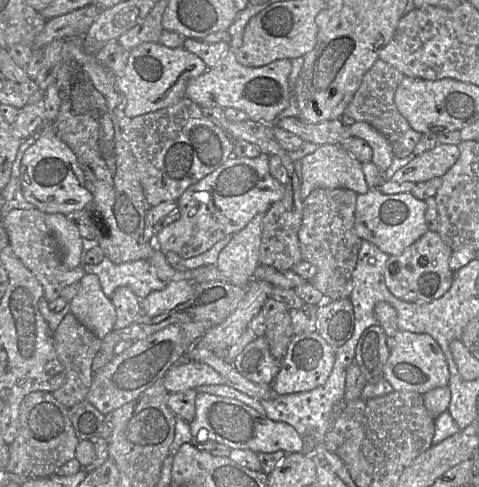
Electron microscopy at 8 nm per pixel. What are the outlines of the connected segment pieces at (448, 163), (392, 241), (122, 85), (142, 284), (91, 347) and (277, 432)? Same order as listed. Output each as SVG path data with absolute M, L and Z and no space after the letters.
M438 144L433 149L416 156L393 175L394 182L425 182L442 177L459 159L457 145Z
M378 187L370 188L367 193L359 194L357 197L354 231L359 238L375 244L389 256L400 255L428 231L425 219L426 209L426 202L415 198L411 192L383 194Z
M145 42L136 46L130 50L127 64L116 78L116 88L126 99L124 115L133 118L176 104L186 97L190 80L207 69L200 57L182 46L169 48L159 42Z
M104 257L99 264L83 265L83 267L86 274L94 274L98 276L101 288L108 298L112 297L117 288L127 286L139 299L142 300L153 291L163 290L167 284L157 277L155 269L148 260L136 260L122 264L115 264L108 258Z
M71 312L61 321L53 336L56 354L65 368L66 379L64 384L52 394L62 405L70 409L75 404L86 400L94 377L92 363L100 350L102 340L79 322Z
M199 392L195 399L195 417L189 423L192 437L200 442L216 441L232 449L249 449L255 453L306 451L305 439L286 422L274 421L243 402L224 396Z

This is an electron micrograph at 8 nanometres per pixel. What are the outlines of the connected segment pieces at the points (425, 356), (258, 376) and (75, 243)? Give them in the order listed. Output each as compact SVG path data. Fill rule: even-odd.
M398 330L394 339L395 345L383 367L383 377L395 391L416 392L423 395L435 388L448 386L450 379L448 363L432 336Z
M264 336L251 341L232 361L232 365L246 379L270 386L280 369L280 361L272 356Z
M45 214L45 222L57 241L63 265L68 269L80 266L82 237L77 226L63 214Z

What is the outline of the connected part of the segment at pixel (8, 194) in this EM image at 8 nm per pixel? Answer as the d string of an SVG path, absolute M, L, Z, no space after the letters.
M32 135L21 142L16 158L12 165L11 178L5 186L2 196L4 204L1 208L2 217L6 216L13 209L33 210L35 207L28 203L21 192L20 165L24 152L35 142L37 135Z

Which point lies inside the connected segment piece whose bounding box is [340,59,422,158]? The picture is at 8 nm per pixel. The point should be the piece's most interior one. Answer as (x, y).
(373, 103)

